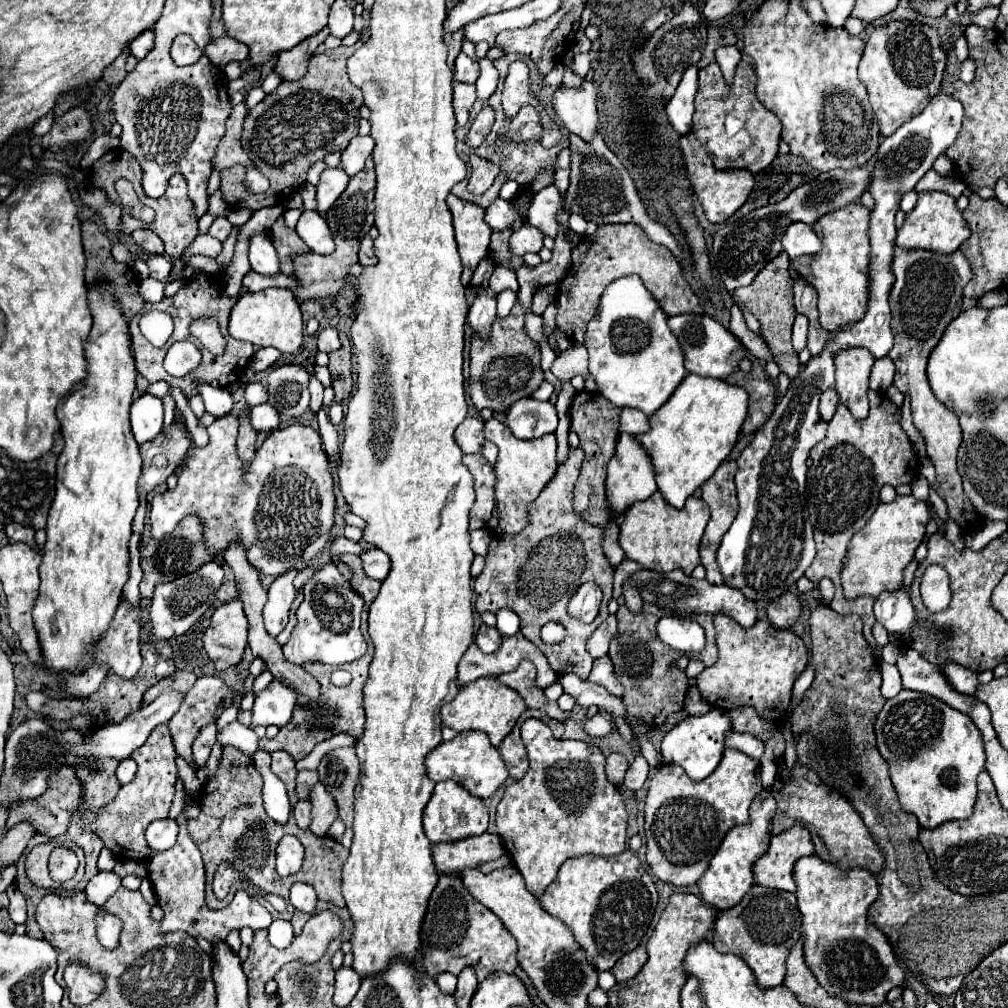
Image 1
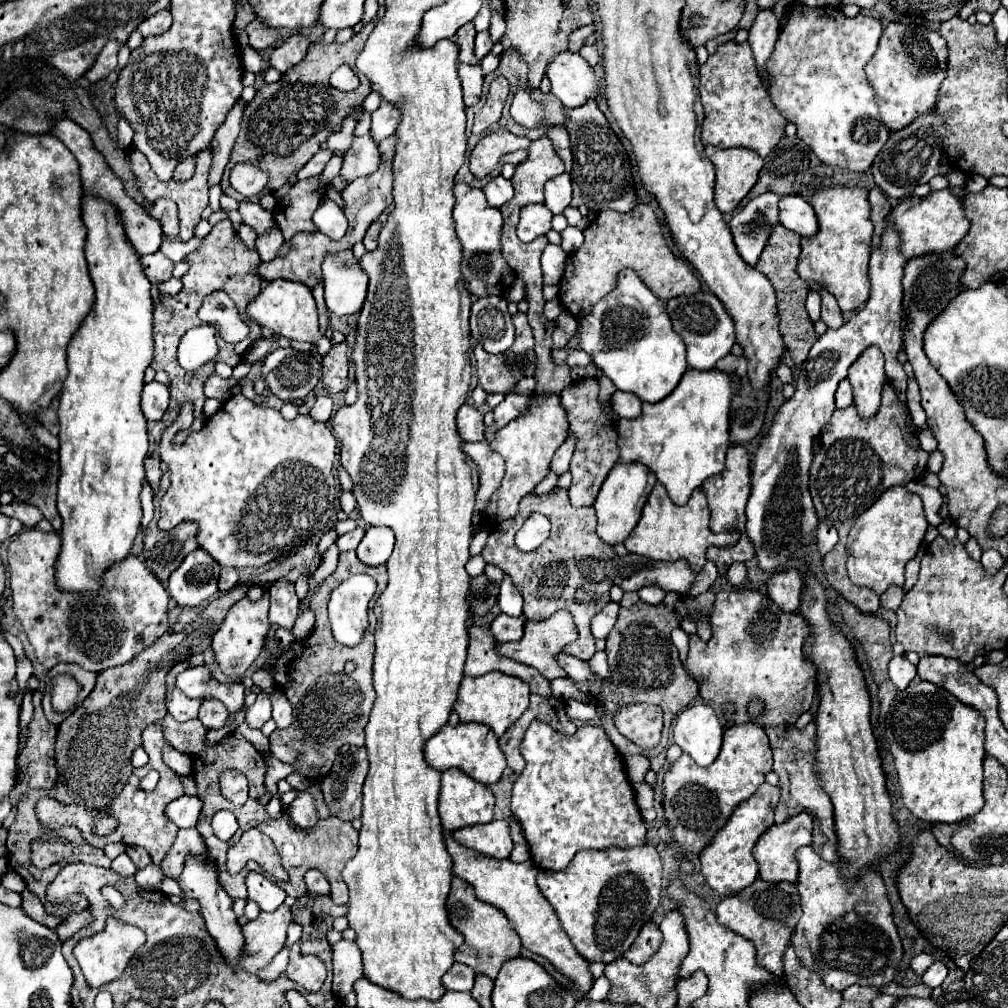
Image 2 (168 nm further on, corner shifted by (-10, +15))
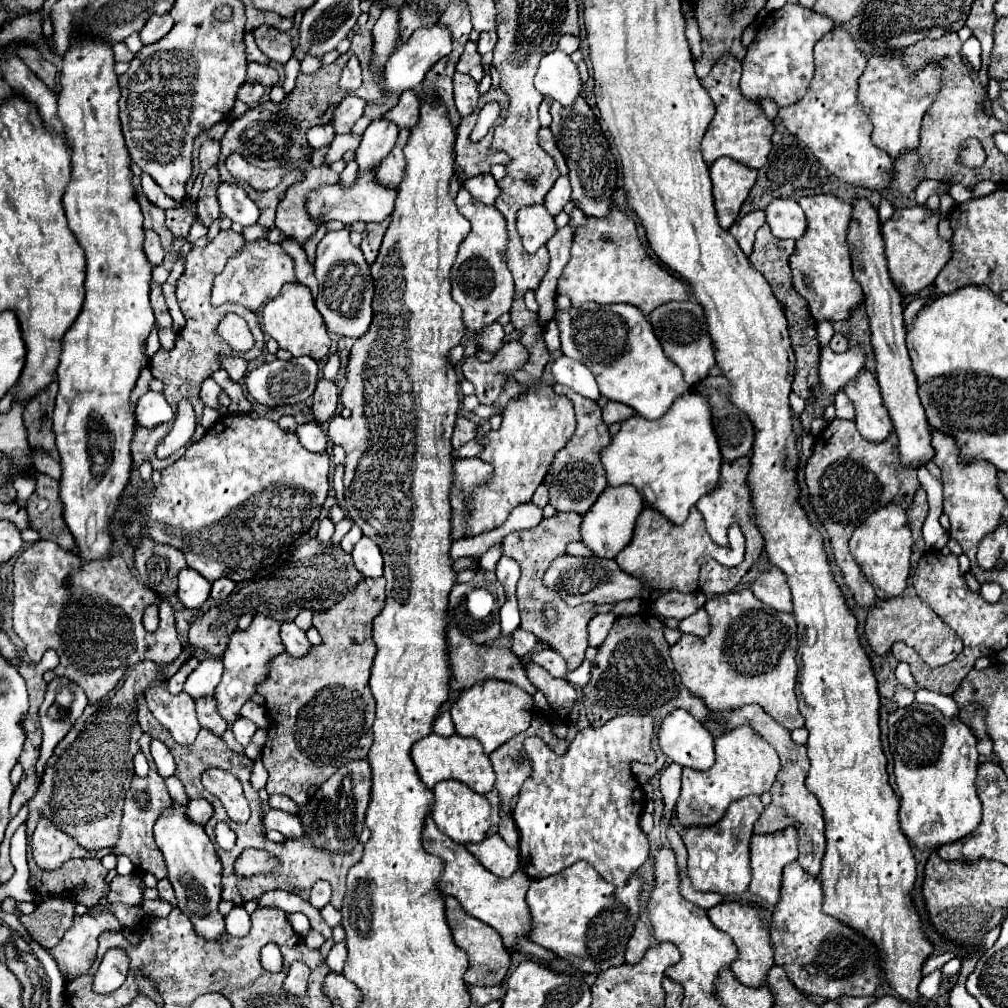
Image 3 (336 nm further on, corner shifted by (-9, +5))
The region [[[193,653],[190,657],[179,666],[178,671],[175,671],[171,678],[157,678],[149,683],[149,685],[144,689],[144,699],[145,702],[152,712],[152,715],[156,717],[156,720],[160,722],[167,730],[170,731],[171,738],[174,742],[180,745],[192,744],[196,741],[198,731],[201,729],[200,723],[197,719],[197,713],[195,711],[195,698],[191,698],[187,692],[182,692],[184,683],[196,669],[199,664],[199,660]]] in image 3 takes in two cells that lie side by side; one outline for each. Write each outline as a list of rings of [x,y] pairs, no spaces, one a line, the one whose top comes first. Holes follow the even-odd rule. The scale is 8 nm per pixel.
[[[192,653],[192,655],[182,663],[182,666],[179,666],[178,671],[175,671],[175,674],[167,679],[167,690],[169,690],[171,694],[178,695],[182,693],[184,683],[186,683],[189,674],[191,674],[199,664],[199,660],[196,657],[197,656]]]
[[[165,678],[154,679],[143,693],[152,715],[170,731],[174,742],[180,745],[194,743],[201,729],[195,711],[195,698],[186,693],[171,694],[167,690]]]

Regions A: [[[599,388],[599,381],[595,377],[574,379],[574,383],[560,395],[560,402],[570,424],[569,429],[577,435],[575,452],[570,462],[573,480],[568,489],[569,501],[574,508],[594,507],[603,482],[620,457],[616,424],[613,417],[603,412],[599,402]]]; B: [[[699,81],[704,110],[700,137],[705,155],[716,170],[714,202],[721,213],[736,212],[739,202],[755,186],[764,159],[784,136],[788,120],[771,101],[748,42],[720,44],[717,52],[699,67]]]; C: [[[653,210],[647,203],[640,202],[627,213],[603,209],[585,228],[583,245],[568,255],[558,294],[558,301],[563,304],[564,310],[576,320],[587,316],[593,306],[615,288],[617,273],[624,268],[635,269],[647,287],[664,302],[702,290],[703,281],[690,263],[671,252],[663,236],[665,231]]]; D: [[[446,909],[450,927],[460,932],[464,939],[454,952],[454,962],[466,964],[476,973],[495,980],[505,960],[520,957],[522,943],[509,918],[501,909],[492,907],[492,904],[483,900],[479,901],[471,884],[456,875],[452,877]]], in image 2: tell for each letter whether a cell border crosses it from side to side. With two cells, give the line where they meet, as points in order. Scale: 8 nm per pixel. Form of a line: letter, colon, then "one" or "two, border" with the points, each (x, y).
A: one
B: two, border (704, 145), (709, 143), (719, 148), (746, 147), (763, 159)
C: one
D: one

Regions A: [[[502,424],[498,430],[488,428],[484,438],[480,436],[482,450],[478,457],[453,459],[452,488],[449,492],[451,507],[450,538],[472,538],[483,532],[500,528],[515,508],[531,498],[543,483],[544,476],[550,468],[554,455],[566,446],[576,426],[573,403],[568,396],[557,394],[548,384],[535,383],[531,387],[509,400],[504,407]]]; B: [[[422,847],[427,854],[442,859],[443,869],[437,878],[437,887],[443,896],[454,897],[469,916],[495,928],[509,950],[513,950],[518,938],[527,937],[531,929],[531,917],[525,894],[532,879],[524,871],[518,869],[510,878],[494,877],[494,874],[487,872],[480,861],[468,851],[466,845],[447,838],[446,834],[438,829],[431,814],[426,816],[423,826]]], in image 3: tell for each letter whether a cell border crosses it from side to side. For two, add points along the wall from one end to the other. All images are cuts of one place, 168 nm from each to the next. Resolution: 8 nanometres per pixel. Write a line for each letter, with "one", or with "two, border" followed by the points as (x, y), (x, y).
A: two, border (477, 457), (492, 467), (492, 475), (475, 486), (465, 499), (463, 536)
B: one

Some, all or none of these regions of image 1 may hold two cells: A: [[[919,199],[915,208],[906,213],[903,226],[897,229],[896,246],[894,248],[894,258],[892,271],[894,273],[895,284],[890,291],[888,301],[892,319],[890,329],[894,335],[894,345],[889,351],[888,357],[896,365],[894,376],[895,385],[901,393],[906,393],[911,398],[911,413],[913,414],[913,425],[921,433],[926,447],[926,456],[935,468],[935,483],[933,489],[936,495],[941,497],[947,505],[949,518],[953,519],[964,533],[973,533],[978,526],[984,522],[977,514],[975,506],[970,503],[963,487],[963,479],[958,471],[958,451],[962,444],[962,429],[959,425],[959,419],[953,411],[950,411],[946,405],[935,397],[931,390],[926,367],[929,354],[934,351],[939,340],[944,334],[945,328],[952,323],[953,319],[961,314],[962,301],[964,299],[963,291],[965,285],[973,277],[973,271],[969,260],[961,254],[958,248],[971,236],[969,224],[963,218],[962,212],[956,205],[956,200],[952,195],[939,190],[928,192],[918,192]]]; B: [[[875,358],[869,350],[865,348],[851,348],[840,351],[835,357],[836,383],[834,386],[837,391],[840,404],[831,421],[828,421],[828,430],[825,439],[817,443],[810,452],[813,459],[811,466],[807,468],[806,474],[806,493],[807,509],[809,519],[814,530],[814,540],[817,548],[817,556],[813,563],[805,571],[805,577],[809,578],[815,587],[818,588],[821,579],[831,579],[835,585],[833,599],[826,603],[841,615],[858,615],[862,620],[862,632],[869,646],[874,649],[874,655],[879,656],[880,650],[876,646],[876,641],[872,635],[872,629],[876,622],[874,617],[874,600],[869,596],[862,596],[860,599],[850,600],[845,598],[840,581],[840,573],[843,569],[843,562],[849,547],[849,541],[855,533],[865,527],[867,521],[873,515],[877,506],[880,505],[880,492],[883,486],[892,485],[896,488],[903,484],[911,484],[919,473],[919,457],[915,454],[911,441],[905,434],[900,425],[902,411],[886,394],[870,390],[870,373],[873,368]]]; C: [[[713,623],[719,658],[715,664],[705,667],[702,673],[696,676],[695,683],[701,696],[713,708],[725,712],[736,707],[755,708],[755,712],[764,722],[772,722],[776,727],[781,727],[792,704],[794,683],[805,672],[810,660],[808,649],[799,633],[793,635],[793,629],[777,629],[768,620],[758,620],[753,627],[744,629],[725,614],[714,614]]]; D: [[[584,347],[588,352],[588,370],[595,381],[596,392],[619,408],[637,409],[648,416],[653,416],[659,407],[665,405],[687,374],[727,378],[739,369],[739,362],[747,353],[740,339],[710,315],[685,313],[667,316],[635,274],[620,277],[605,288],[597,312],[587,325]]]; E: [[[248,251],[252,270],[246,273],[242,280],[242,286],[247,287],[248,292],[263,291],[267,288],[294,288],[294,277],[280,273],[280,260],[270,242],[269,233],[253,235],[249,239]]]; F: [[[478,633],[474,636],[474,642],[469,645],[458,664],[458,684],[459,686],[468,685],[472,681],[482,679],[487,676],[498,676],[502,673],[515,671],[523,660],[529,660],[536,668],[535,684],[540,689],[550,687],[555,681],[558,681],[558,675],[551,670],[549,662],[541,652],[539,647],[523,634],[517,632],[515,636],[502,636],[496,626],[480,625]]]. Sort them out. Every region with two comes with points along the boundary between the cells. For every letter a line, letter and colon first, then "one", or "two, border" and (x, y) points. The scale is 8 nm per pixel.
A: two, border (896, 246), (899, 245), (905, 249), (928, 249), (939, 253), (949, 253), (958, 250)
B: two, border (869, 389), (867, 391), (869, 407), (865, 418), (857, 419), (840, 404)
C: one
D: two, border (668, 316), (666, 325), (677, 339), (683, 355), (683, 365), (687, 373)
E: two, border (251, 270), (263, 274), (279, 273)
F: two, border (503, 636), (500, 646), (488, 653), (484, 653), (474, 641)

